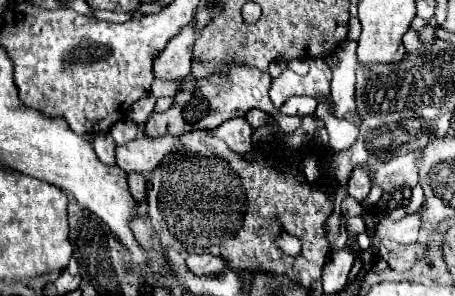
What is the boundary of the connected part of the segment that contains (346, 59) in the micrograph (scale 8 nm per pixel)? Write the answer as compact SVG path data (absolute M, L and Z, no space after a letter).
M346 39L338 47L340 67L336 67L332 73L332 89L330 95L336 103L336 115L344 115L352 109L356 109L356 41Z

